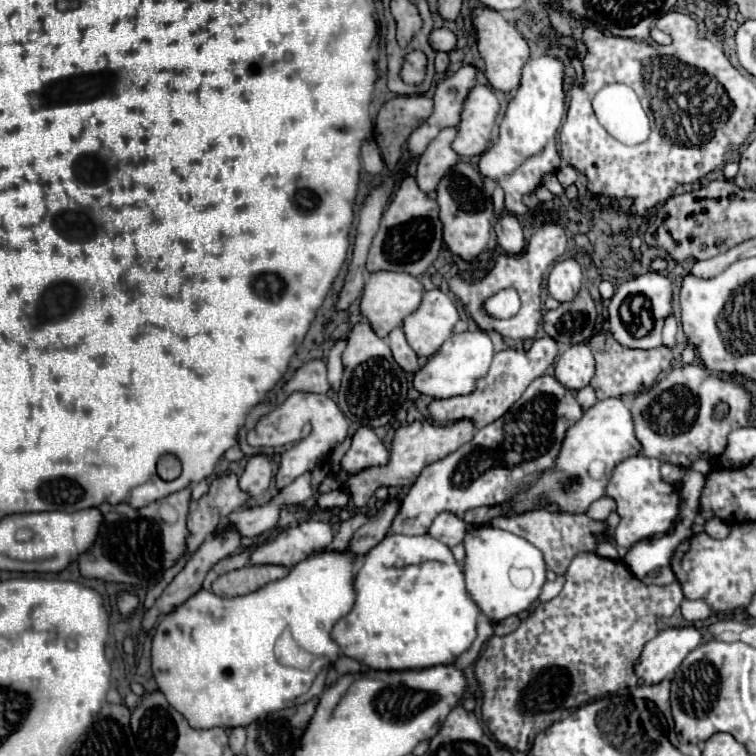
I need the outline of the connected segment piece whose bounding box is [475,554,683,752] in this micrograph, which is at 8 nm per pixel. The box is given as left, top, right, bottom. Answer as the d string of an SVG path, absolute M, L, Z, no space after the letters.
M577 554L567 570L563 590L553 600L541 602L529 618L521 620L515 632L489 638L489 648L485 646L475 664L475 676L483 692L483 722L501 746L529 752L533 738L553 722L561 720L567 710L617 690L633 688L637 684L633 666L643 646L657 636L657 620L671 616L679 608L681 600L683 592L679 582L669 586L643 584L621 562L597 554Z

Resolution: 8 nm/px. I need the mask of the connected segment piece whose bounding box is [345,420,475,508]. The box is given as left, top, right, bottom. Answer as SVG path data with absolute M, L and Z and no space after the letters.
M459 420L447 428L433 426L429 422L413 422L405 428L397 428L389 450L391 452L389 462L385 466L373 466L369 470L361 470L361 474L349 474L345 488L351 492L355 506L363 508L379 486L411 486L421 474L421 470L425 468L425 462L433 464L445 458L447 454L455 452L459 446L463 446L473 438L473 432L475 432L475 426L469 420Z

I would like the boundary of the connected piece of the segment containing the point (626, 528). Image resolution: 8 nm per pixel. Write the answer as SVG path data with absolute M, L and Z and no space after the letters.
M637 454L623 460L613 470L613 476L607 486L607 496L615 498L617 502L617 512L621 516L621 522L615 528L615 542L623 548L631 548L639 540L669 532L669 528L677 518L679 494L675 486L663 482L659 468L661 468L661 462L657 458Z

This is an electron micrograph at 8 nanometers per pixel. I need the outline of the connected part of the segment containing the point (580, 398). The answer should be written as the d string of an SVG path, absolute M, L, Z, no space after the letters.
M591 386L581 388L581 390L577 392L577 402L581 404L581 408L583 408L583 410L587 410L589 406L593 406L593 404L597 402L597 398L595 398L595 390L593 390Z

